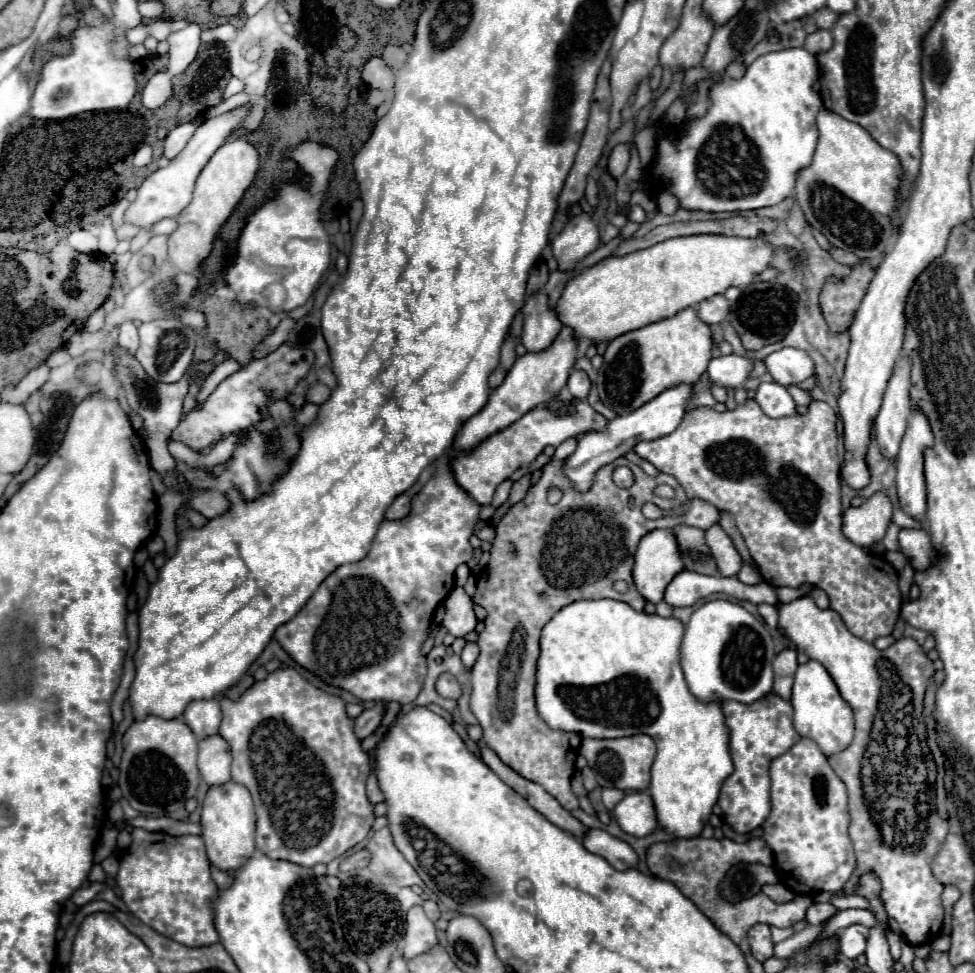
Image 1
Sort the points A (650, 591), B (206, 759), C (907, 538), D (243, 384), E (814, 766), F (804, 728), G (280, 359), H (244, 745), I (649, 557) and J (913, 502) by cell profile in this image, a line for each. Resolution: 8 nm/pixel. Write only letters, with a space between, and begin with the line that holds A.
A I
B
C
D G
E
F
H
J

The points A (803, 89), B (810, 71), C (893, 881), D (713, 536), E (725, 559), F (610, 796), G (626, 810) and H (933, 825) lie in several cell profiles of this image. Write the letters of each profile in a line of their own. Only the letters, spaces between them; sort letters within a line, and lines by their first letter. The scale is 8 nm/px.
A B
C H
D E
F
G

